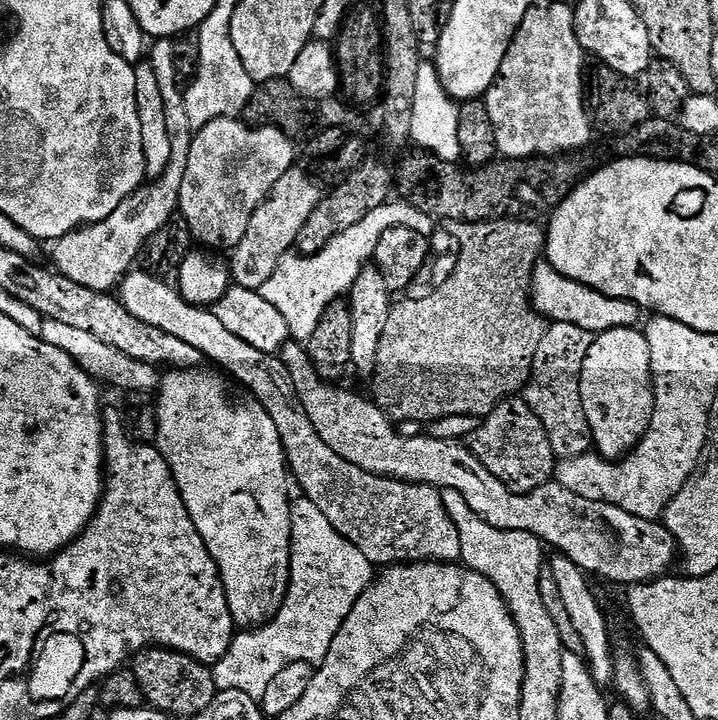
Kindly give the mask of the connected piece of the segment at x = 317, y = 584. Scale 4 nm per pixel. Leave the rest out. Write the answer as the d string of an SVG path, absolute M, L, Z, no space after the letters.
M307 498L293 499L292 509L292 553L290 554L290 579L288 579L288 596L281 604L279 612L263 626L251 630L240 630L232 637L232 645L221 660L215 661L212 677L216 680L217 689L221 692L238 690L242 694L250 694L250 698L260 701L266 698L266 686L270 686L274 674L294 662L307 662L319 666L326 658L338 630L346 622L350 610L358 602L360 595L365 592L374 579L374 566L334 526L326 519L326 514L314 506Z

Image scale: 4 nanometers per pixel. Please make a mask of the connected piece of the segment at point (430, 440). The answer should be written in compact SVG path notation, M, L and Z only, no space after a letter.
M316 382L312 392L299 393L298 405L310 418L318 438L334 450L346 462L358 466L372 474L389 476L392 480L405 480L407 484L428 484L432 488L458 490L462 498L490 526L498 530L522 530L526 534L534 534L541 544L557 553L573 560L589 577L601 576L612 584L633 586L667 577L672 568L672 559L677 559L678 545L676 536L663 523L638 518L626 510L601 500L582 498L582 494L574 494L574 490L566 490L560 484L549 482L533 492L512 492L474 455L467 443L459 444L456 440L439 440L436 436L403 436L397 425L371 399L359 396L356 392L347 392L338 388L335 383Z

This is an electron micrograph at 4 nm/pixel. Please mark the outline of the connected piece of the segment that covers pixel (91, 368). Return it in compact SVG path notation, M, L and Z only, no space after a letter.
M41 319L38 335L50 346L62 350L62 354L70 354L70 358L82 371L101 385L109 384L112 388L121 388L124 394L152 394L159 389L161 373L154 365L147 365L112 346L106 346L101 339L94 338L89 331L78 330L74 326L66 326L62 322Z

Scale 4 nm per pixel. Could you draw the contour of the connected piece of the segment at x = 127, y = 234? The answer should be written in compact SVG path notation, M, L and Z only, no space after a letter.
M160 38L155 41L156 44L151 45L150 61L154 68L155 77L158 78L159 89L162 92L163 105L166 110L166 127L169 130L170 143L173 146L170 155L169 165L160 177L153 179L151 182L145 183L132 196L127 196L122 202L122 206L118 206L118 210L114 210L114 214L110 214L110 218L106 218L97 224L90 224L83 228L77 228L76 231L66 234L61 240L55 241L51 245L52 260L55 271L61 276L70 278L70 282L74 282L78 286L88 287L90 290L111 293L113 289L119 285L120 281L133 271L135 262L143 253L144 243L155 234L158 230L162 230L177 215L180 206L180 191L182 190L182 178L186 178L186 170L190 162L190 146L192 145L192 137L194 129L190 126L190 118L186 118L186 106L184 105L185 89L180 88L180 80L176 77L176 48L171 39Z

